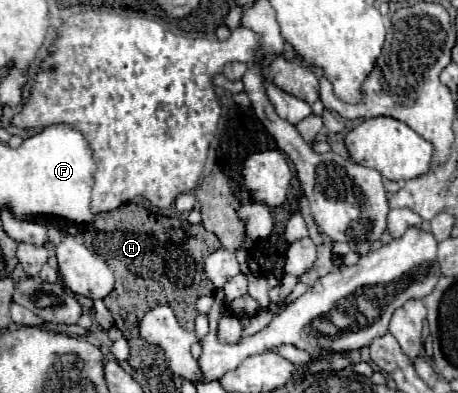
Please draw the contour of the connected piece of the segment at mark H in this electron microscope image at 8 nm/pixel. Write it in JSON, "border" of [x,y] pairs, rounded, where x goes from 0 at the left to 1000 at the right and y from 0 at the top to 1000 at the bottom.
{"border":[[[269,519],[242,539],[212,545],[207,565],[181,590],[181,611],[186,626],[216,646],[251,692],[251,738],[242,748],[242,768],[229,758],[229,774],[251,794],[251,830],[269,845],[286,880],[282,926],[299,947],[317,947],[321,931],[334,926],[352,926],[352,936],[360,936],[356,896],[308,860],[303,819],[343,774],[365,774],[378,784],[386,819],[400,835],[421,840],[430,804],[426,763],[443,748],[469,743],[469,728],[456,707],[448,707],[443,667],[465,636],[483,631],[478,606],[456,595],[439,570],[421,575],[395,555],[334,545],[303,519]]]}

